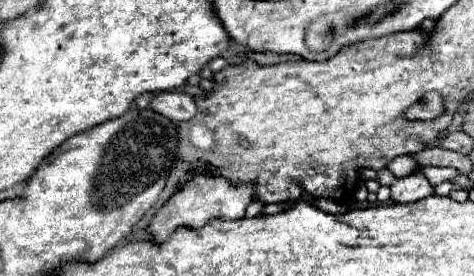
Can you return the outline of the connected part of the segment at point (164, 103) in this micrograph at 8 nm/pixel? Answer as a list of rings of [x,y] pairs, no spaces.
[[[158,93],[152,99],[152,109],[172,121],[190,121],[196,115],[196,103],[188,93]]]

